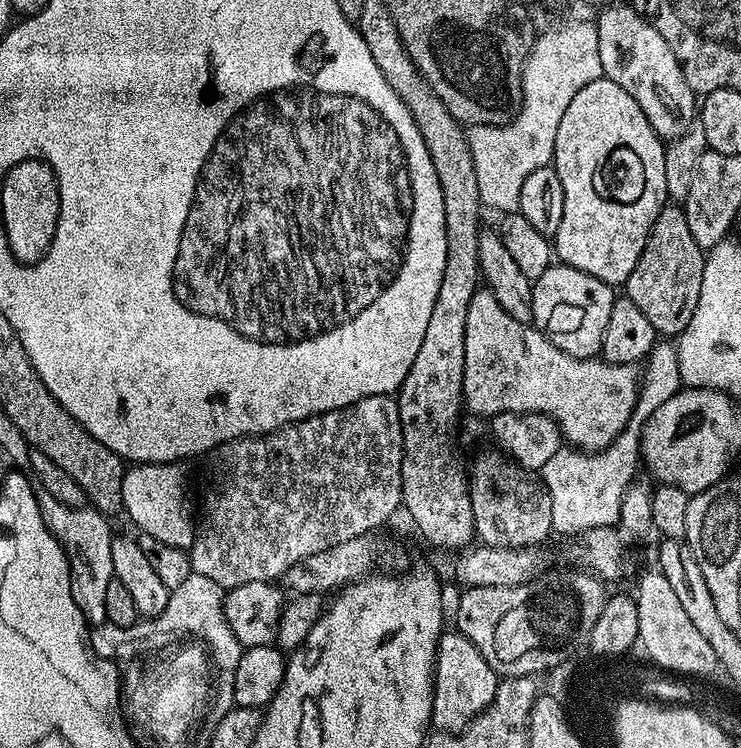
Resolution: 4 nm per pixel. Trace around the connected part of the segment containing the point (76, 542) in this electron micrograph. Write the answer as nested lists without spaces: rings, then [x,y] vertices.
[[[43,490],[37,491],[36,501],[42,510],[42,518],[46,522],[46,526],[54,534],[56,541],[64,548],[68,564],[72,567],[76,601],[82,610],[84,619],[104,620],[106,618],[106,586],[110,586],[110,582],[114,579],[112,575],[112,559],[110,558],[114,531],[112,532],[111,526],[108,525],[109,517],[105,513],[96,511],[91,506],[83,508],[66,506],[62,502],[58,502],[58,498],[54,498],[54,494]]]

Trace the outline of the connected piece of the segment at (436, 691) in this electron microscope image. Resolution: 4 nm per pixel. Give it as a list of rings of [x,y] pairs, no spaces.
[[[459,630],[441,632],[440,641],[436,644],[435,662],[431,727],[438,732],[461,732],[494,702],[498,677],[490,662],[478,654],[478,646],[474,646],[474,642]]]

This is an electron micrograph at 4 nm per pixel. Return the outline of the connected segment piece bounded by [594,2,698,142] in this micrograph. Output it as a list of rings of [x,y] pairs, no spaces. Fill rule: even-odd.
[[[612,2],[601,7],[600,17],[596,16],[594,20],[603,79],[618,82],[618,86],[622,86],[622,90],[642,106],[642,114],[646,114],[650,126],[654,126],[661,140],[674,141],[697,119],[697,93],[690,90],[678,58],[674,58],[674,50],[666,46],[666,38],[662,38],[662,34],[658,34],[651,22],[635,8],[624,4]]]

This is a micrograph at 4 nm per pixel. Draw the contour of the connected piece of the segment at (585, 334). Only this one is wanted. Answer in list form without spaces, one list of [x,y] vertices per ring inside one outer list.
[[[556,262],[532,285],[532,318],[535,327],[547,340],[554,342],[558,350],[586,360],[599,353],[602,334],[606,334],[606,322],[610,322],[610,306],[614,306],[616,298],[613,285],[582,270],[574,270],[568,264]]]

